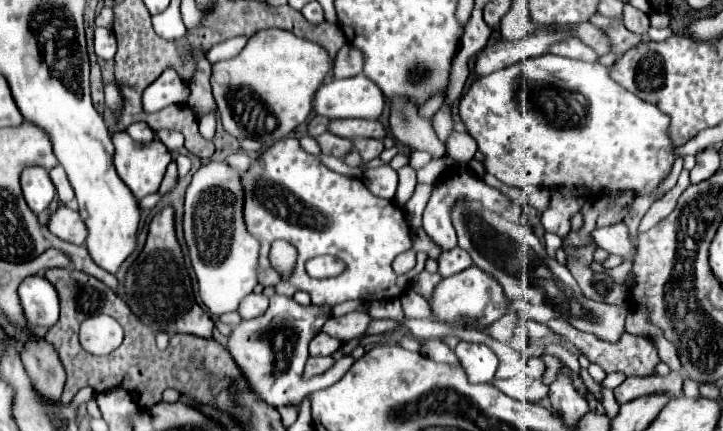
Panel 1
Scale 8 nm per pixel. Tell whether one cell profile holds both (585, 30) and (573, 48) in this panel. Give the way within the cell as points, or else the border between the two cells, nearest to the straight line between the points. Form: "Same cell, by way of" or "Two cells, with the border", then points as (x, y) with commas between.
Two cells, with the border (574, 35), (581, 42), (583, 42), (583, 44), (586, 44), (587, 46), (589, 46), (589, 48), (592, 48), (598, 54), (598, 56)

